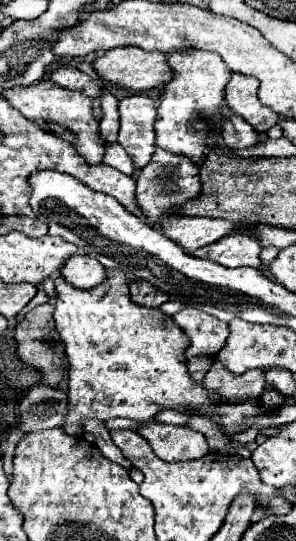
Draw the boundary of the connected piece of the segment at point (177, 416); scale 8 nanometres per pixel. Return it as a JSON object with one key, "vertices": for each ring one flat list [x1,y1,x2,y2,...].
{"vertices":[[163,410,163,414,155,414,155,420,165,422,165,424,181,424,181,426,187,422,187,418,175,410]]}

